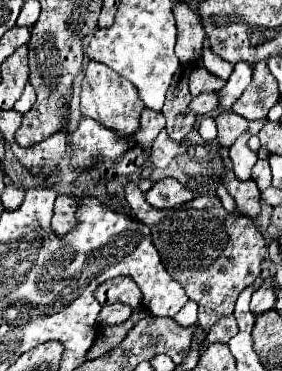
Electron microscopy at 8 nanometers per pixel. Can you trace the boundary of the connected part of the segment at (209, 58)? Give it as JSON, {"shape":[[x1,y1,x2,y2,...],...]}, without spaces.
{"shape":[[205,38,203,46,204,49,201,55,202,65,215,76,227,81,230,77,230,72,232,72,232,64,226,62,226,60,222,60,220,56,212,52,208,38]]}

